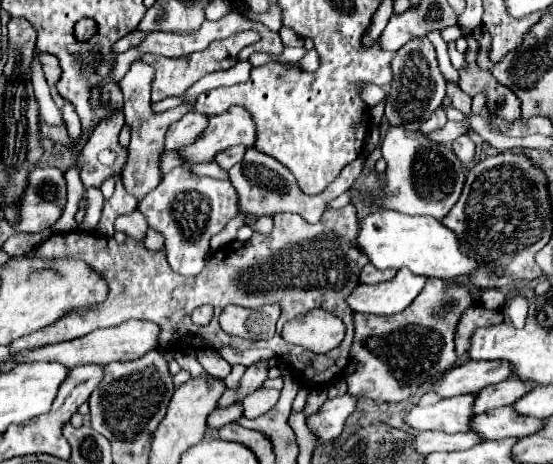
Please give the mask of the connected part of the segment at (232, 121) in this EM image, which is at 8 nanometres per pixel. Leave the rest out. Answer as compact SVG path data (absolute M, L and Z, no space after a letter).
M230 107L228 111L208 117L208 127L200 137L178 149L186 167L192 171L196 163L212 163L214 157L232 145L254 146L256 127L252 117L242 107Z

